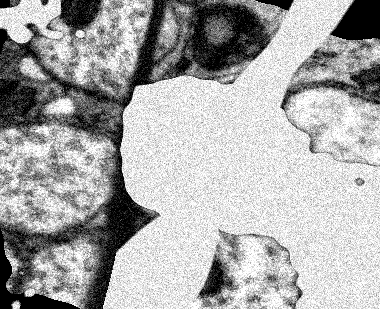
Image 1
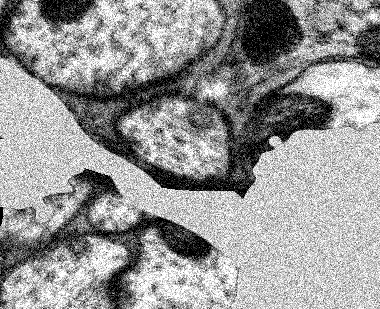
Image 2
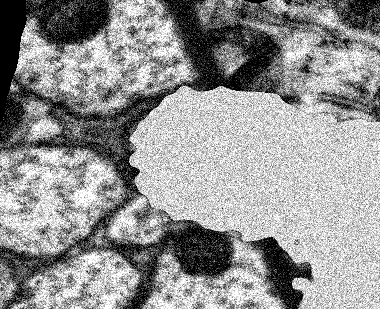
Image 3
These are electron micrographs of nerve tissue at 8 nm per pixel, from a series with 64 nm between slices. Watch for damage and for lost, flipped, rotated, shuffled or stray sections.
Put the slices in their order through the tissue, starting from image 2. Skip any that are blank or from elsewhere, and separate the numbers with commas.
2, 1, 3

